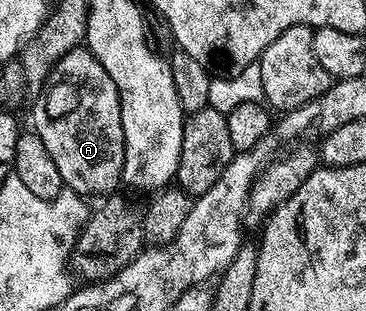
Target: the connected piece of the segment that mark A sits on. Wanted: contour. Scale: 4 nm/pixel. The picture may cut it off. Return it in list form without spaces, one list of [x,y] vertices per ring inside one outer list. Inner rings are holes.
[[[86,47],[74,48],[57,66],[51,69],[51,77],[47,79],[45,97],[47,108],[39,108],[35,112],[33,131],[45,142],[45,150],[57,162],[57,170],[61,170],[64,185],[72,193],[84,192],[87,196],[111,194],[115,187],[120,187],[123,174],[123,127],[121,126],[121,102],[119,91],[109,78],[105,66],[97,62],[93,53]]]

